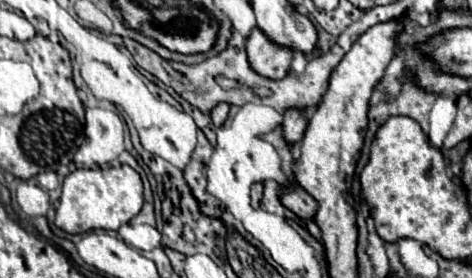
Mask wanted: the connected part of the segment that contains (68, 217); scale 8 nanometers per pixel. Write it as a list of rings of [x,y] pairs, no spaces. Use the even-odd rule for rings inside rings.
[[[130,165],[102,169],[76,169],[62,183],[62,197],[56,209],[56,227],[70,233],[86,233],[92,229],[118,231],[142,209],[142,180]]]

